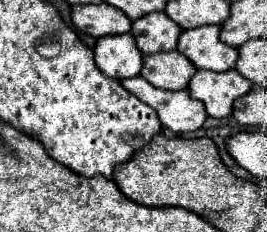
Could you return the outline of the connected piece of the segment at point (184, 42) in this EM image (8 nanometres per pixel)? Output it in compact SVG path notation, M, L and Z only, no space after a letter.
M201 26L193 30L183 30L179 36L177 50L187 56L199 70L233 70L239 54L235 48L223 44L219 34L221 26Z

